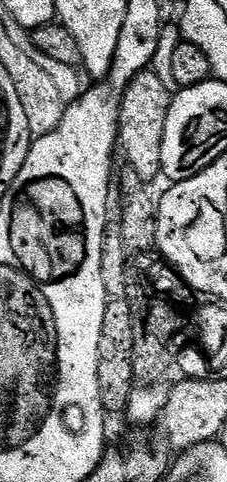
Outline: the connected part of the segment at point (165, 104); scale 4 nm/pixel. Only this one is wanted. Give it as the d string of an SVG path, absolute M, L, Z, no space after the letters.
M155 69L137 73L137 77L129 81L119 106L117 143L121 148L121 155L127 158L126 166L131 167L133 173L137 173L137 177L141 177L147 185L151 185L155 178L158 180L163 170L161 145L165 141L165 125L173 98L173 91L168 80L164 76L163 79L155 72Z

